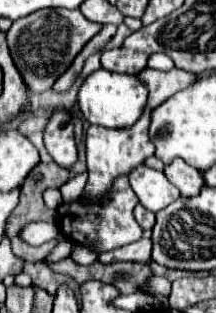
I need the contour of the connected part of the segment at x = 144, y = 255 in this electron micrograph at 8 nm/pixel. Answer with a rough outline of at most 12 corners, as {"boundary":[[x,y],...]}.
{"boundary":[[138,239],[98,255],[100,263],[150,261],[152,241]]}

